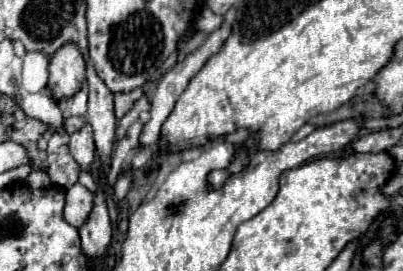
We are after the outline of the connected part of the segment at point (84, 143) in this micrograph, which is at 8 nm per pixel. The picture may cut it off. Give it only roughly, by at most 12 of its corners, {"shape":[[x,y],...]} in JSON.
{"shape":[[91,125],[71,135],[69,151],[81,169],[97,157]]}

